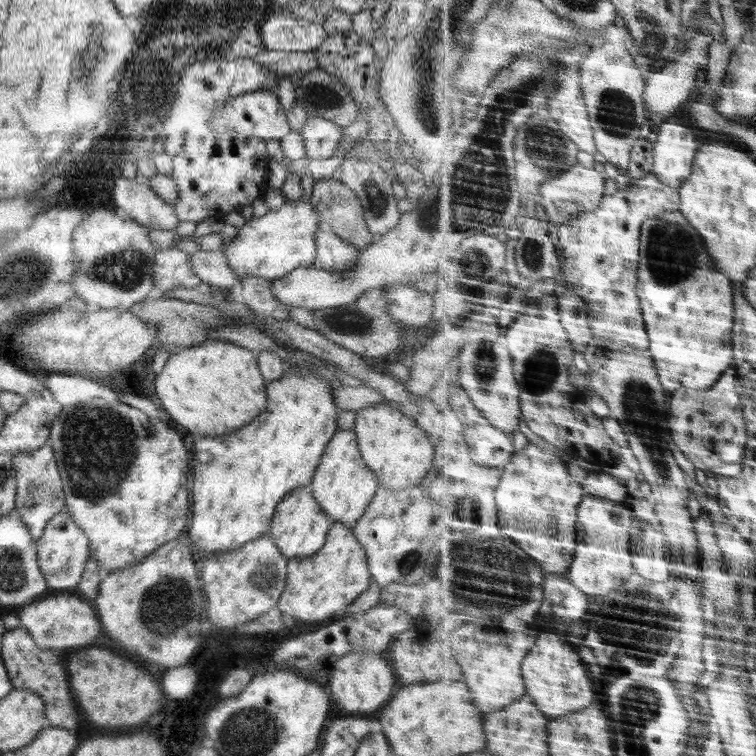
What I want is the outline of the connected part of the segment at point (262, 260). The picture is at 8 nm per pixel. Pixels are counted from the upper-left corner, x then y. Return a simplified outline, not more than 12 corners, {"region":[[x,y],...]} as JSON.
{"region":[[312,206],[252,217],[223,252],[238,279],[314,266]]}

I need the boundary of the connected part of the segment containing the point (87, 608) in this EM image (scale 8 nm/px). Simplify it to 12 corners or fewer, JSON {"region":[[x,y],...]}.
{"region":[[74,594],[23,605],[20,626],[38,647],[92,646],[94,605]]}

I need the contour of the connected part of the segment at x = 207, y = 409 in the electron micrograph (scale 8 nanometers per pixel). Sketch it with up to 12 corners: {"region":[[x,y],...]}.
{"region":[[208,338],[169,358],[156,394],[200,436],[266,409],[256,354]]}

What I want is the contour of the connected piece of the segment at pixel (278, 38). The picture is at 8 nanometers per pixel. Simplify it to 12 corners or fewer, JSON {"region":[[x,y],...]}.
{"region":[[303,17],[270,18],[259,28],[266,50],[314,52],[327,38]]}

